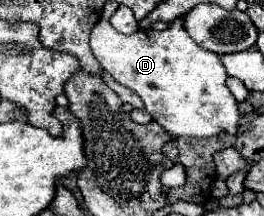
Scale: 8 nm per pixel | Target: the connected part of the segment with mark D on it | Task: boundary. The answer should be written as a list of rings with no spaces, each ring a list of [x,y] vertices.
[[[176,17],[168,29],[156,31],[156,29],[140,29],[132,35],[118,33],[110,21],[100,19],[90,35],[90,47],[94,57],[100,61],[104,71],[112,75],[120,85],[136,91],[140,99],[146,105],[146,111],[152,115],[156,123],[160,123],[172,137],[212,137],[220,133],[236,135],[238,133],[238,101],[226,87],[226,71],[220,63],[220,57],[212,51],[202,49],[194,43],[194,39],[186,33],[184,17]]]

